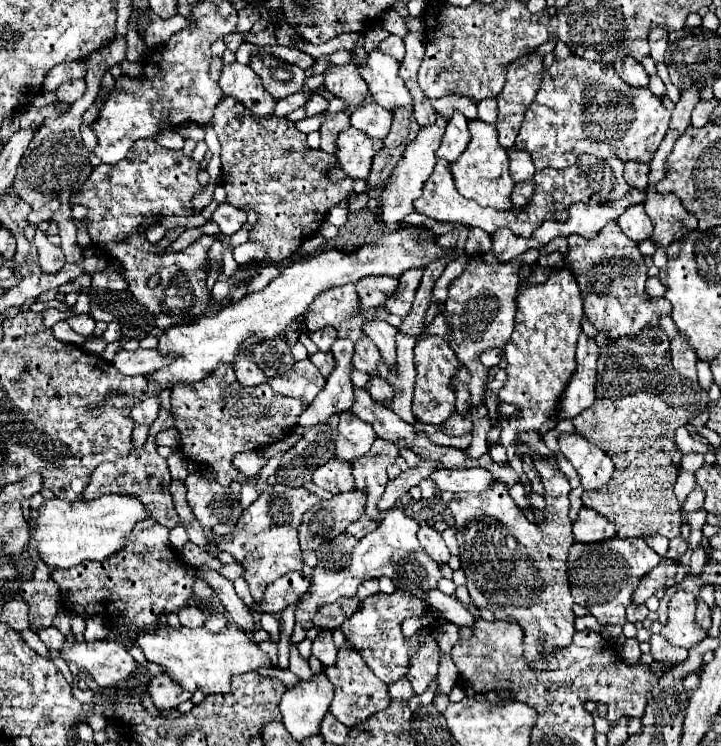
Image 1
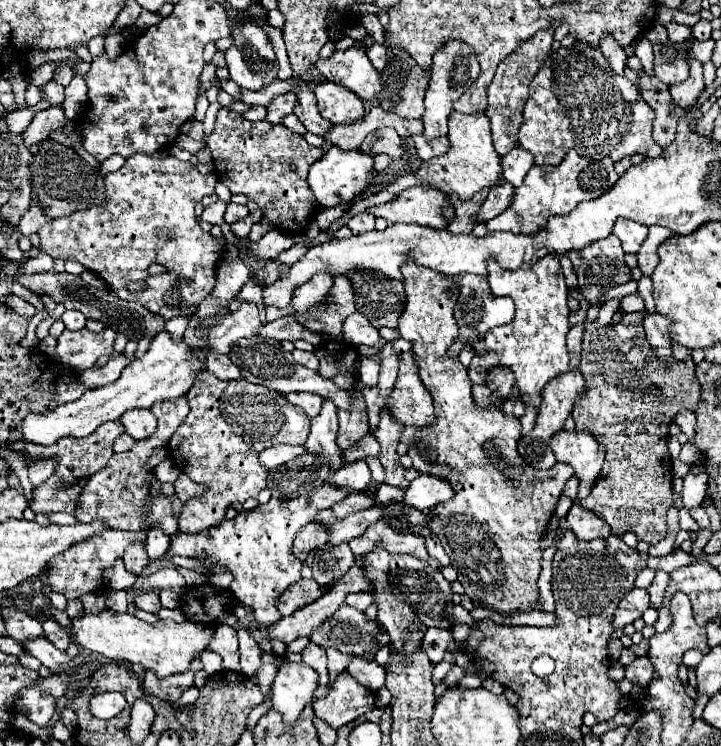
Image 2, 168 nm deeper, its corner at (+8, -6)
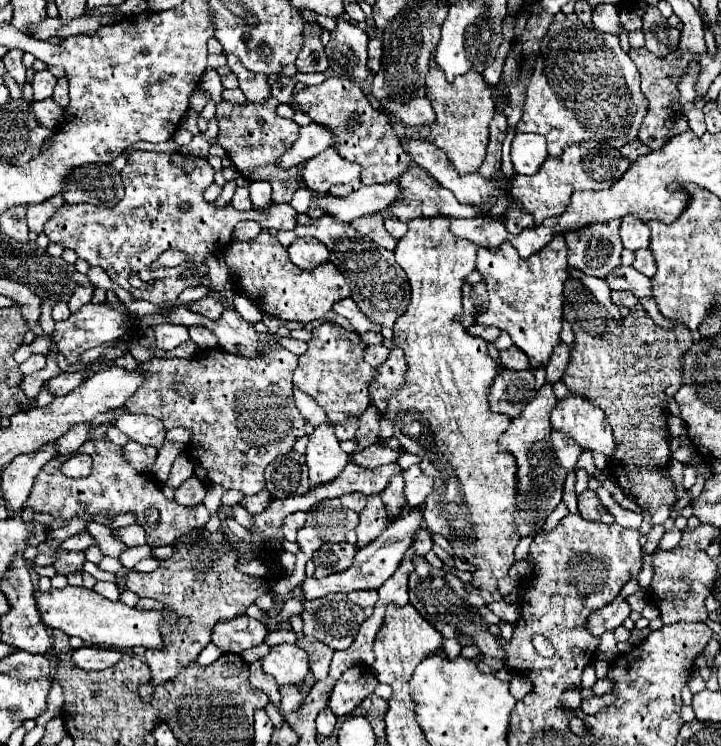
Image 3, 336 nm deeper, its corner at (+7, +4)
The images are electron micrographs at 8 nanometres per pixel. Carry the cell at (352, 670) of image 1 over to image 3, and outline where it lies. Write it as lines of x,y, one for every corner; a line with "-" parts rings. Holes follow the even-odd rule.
352,667
336,681
328,699
328,707
334,715
350,715
362,703
362,699
374,693
376,683
378,681
368,667

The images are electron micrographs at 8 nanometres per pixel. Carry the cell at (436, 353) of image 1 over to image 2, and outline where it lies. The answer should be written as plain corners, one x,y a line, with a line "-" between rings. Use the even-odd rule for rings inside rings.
403,353
399,361
397,383
387,403
393,419
403,425
423,427
433,423
433,403
429,391
425,391
419,375
413,353

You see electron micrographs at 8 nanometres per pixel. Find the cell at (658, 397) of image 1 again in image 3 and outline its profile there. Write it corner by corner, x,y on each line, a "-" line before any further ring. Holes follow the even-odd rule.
572,277
564,283
564,319
572,323
574,329
574,349
568,363
568,369
564,371
562,383
568,387
568,391
574,391
582,397
588,397
590,403
600,407
610,427
614,429
616,447
610,457
610,477
616,481
616,485
622,489
626,497
636,501
642,511
650,513
650,523
662,525
676,503
674,497
674,485
668,473
670,463
670,431
668,431
668,401
676,395
682,383
682,361
686,349
694,345
690,329
686,325
678,325
672,331
664,331
658,327
650,315
642,307
634,307
628,317
622,319
622,323
616,323
614,317
608,313
608,309
594,301
594,295

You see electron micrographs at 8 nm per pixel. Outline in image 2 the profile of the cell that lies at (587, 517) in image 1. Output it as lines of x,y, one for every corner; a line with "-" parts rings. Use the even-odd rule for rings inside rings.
573,503
573,507
569,509
567,523
571,525
573,533
579,539
585,539
585,541
591,541
591,539
597,539
597,537
609,537
611,535
609,525
603,519
599,519
597,515
593,515
593,511
581,507
579,503

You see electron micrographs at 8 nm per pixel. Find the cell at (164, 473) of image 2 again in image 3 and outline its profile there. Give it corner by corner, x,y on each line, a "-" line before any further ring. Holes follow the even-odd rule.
120,413
116,419
116,427
124,431
132,441
142,445
152,445
160,449
166,443
166,429
160,419
152,415
136,415
136,413

